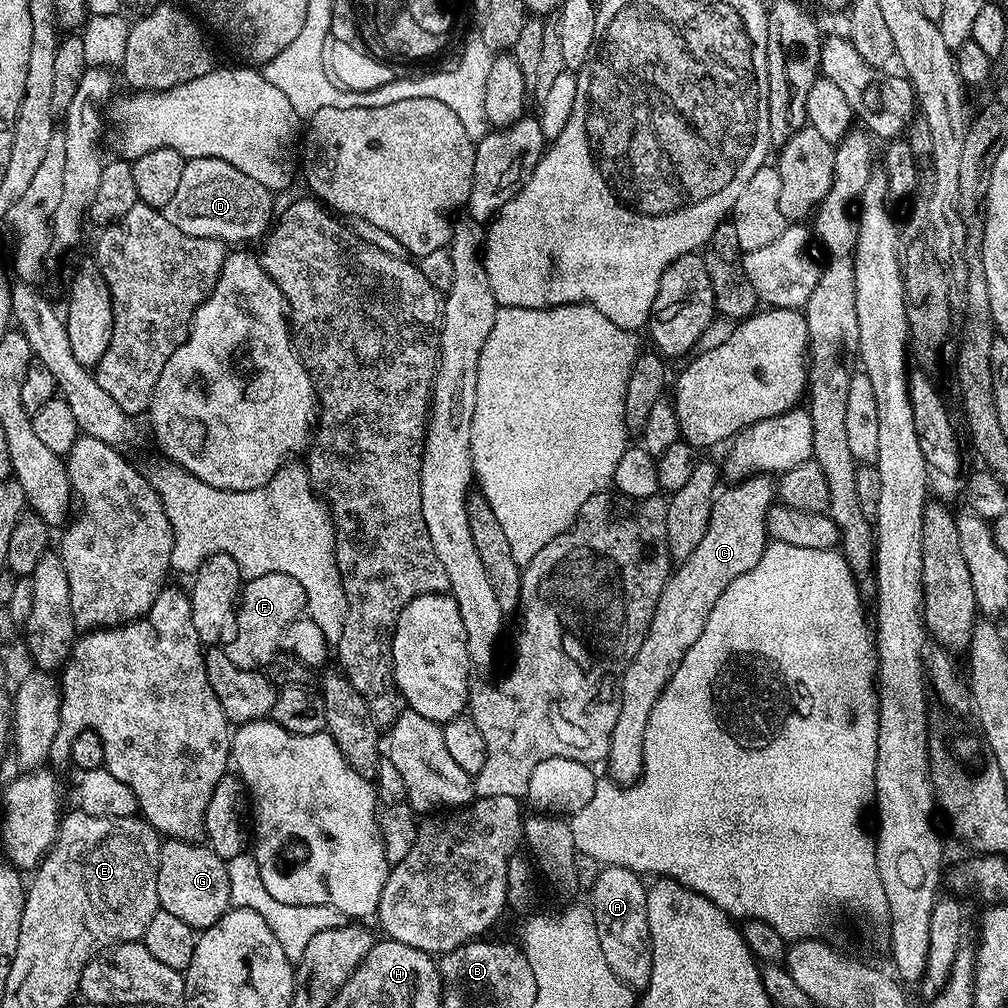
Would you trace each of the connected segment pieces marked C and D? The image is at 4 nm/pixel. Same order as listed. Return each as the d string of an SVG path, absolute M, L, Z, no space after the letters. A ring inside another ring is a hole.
M768 474L747 476L745 480L729 483L727 487L725 492L723 489L712 501L710 522L706 526L706 535L702 537L702 542L698 542L697 548L690 553L690 558L679 561L673 567L666 586L658 598L656 608L652 612L652 622L648 626L642 646L638 646L638 654L634 654L634 658L624 671L624 677L620 679L618 693L620 709L610 738L606 767L608 767L607 775L621 786L627 786L639 780L641 772L644 771L644 739L648 716L654 710L662 690L670 682L674 670L678 670L684 651L694 646L694 642L698 640L698 634L702 634L706 626L706 618L710 618L710 610L714 610L714 602L718 602L722 590L726 590L726 586L730 586L734 578L750 570L750 566L758 566L758 558L762 558L764 549L769 543L768 509L774 503L773 477Z
M194 157L185 163L174 198L170 198L162 211L171 224L182 230L182 234L214 238L228 246L240 246L243 240L259 241L269 231L274 220L272 198L272 190L242 174L229 162L216 157Z

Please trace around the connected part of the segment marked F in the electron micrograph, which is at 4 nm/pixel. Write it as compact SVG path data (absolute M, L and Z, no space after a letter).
M262 574L245 579L236 609L236 626L226 644L230 662L251 672L267 669L268 663L281 651L286 626L290 626L305 608L302 586L298 586L298 581L290 578L290 574Z

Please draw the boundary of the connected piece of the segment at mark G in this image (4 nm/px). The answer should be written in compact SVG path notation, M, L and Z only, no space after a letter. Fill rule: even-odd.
M165 839L160 846L160 861L158 862L158 902L163 911L174 914L174 918L182 918L182 922L186 922L186 926L197 930L214 926L214 922L218 922L218 918L222 918L228 913L232 903L227 863L222 858L218 858L218 854L214 854L211 848L203 843Z

